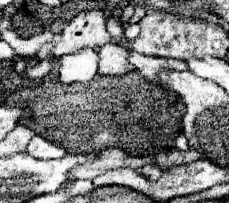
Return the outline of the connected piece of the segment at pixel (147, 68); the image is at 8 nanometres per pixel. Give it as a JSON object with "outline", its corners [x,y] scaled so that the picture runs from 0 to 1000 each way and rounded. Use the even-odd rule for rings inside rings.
{"outline":[[[563,256],[563,305],[607,345],[607,365],[677,414],[677,424],[703,424],[703,394],[694,394],[694,355],[703,345],[808,345],[817,335],[817,305],[790,305],[790,296],[747,296],[747,286],[686,286],[686,276],[624,276],[607,256]]]}

